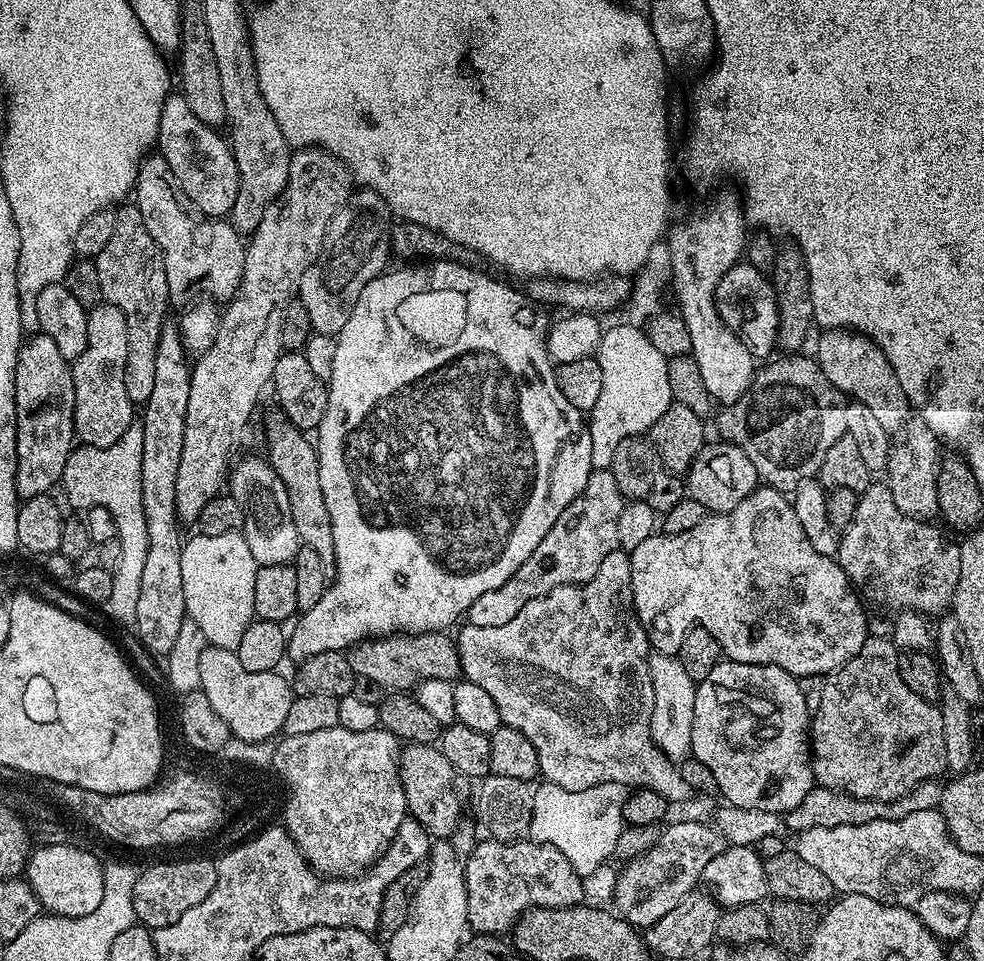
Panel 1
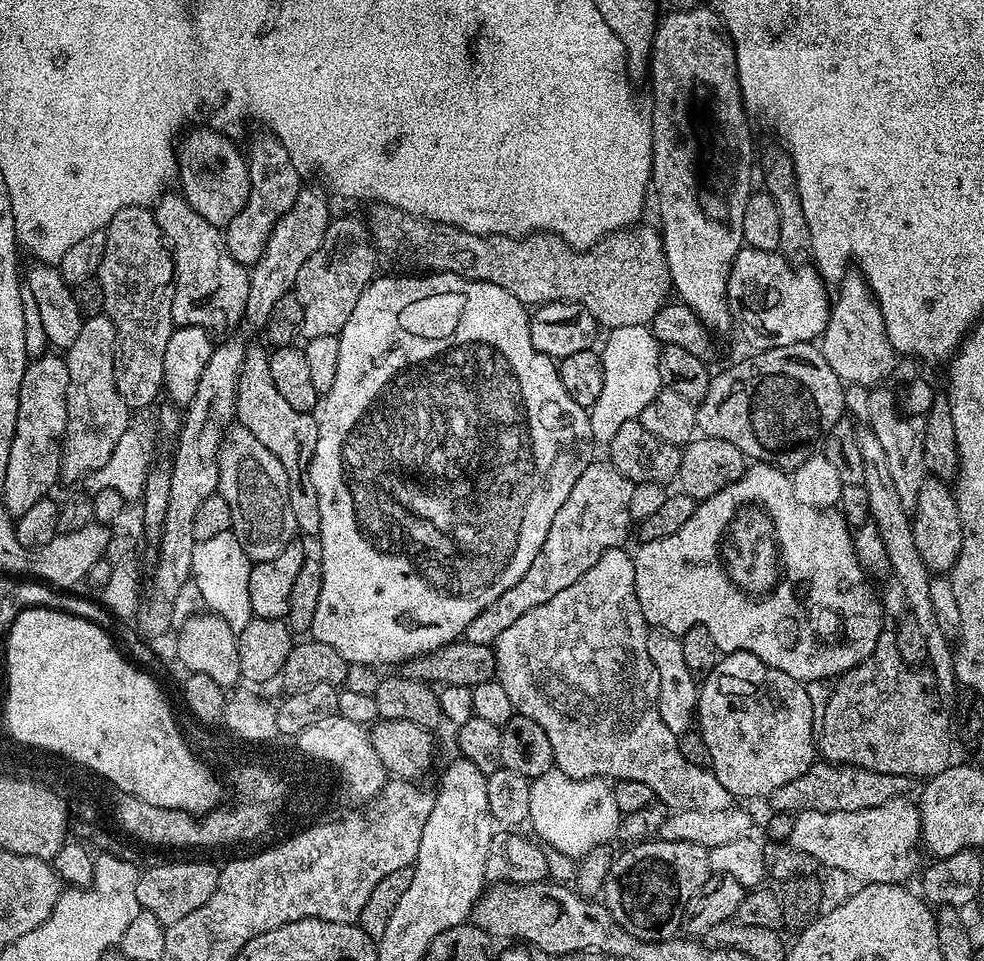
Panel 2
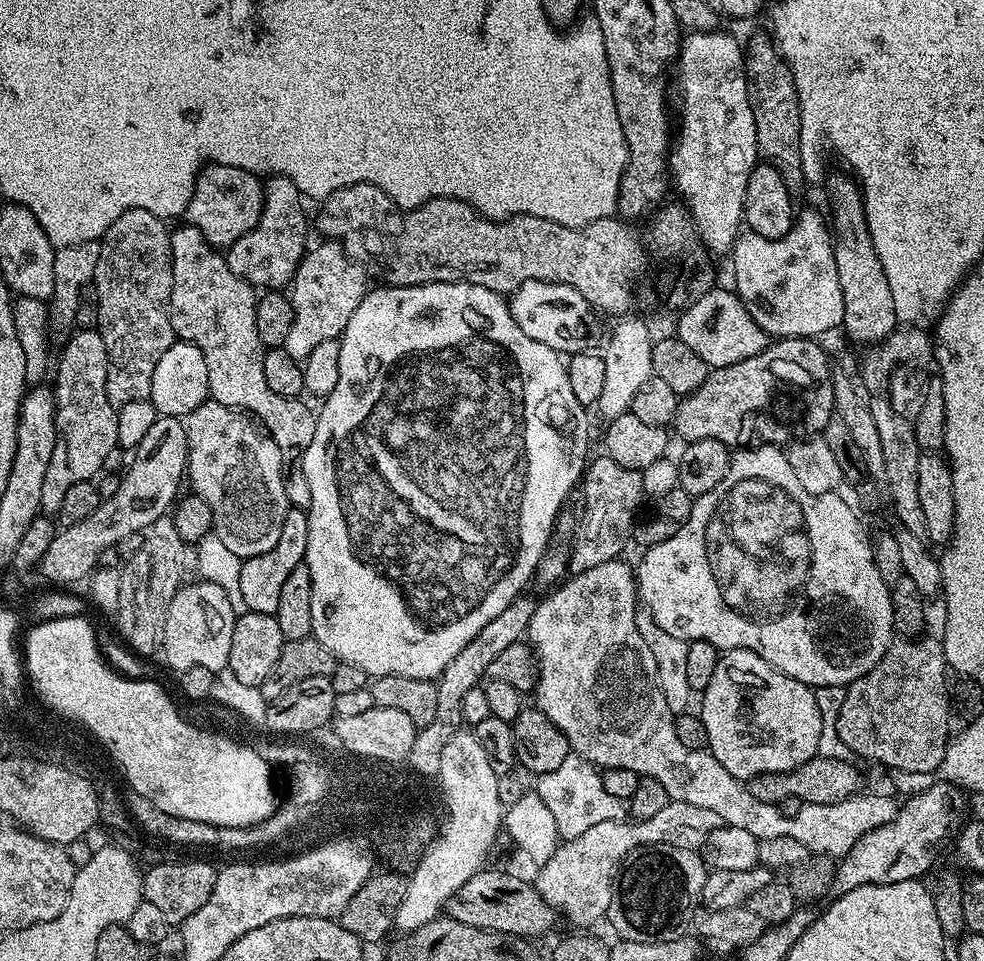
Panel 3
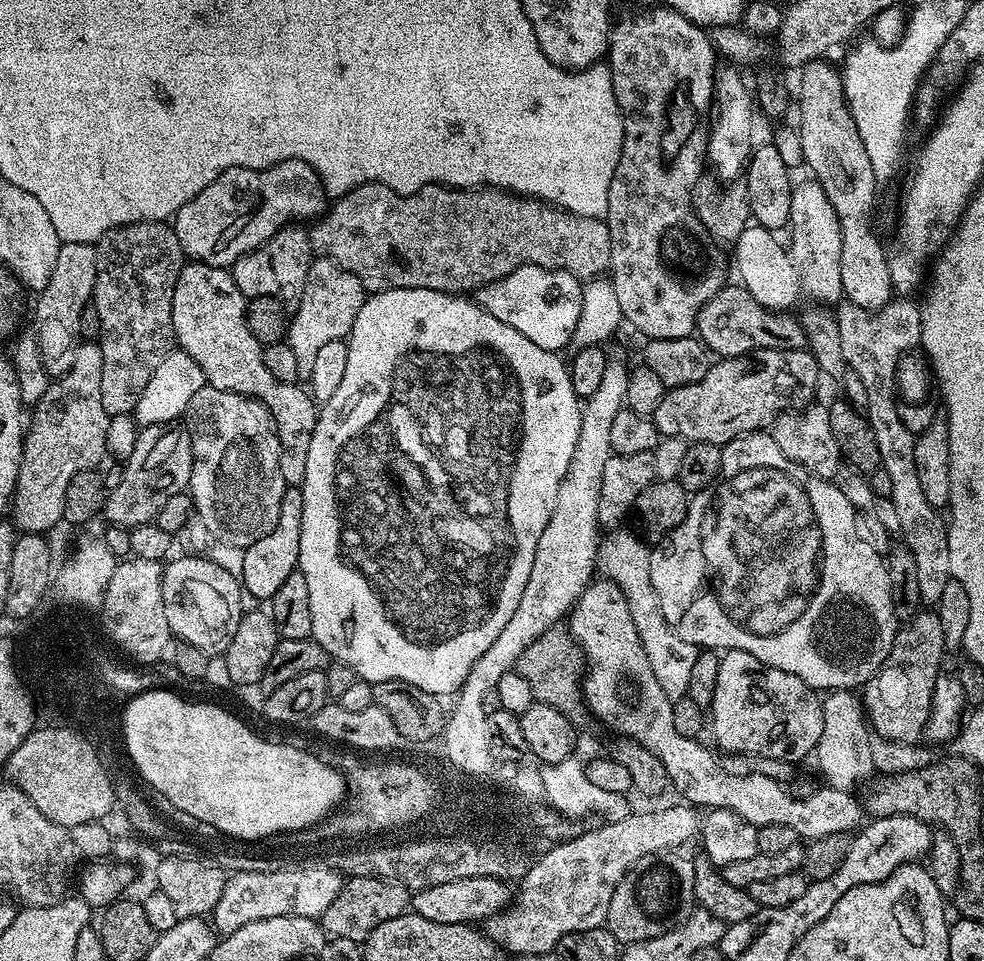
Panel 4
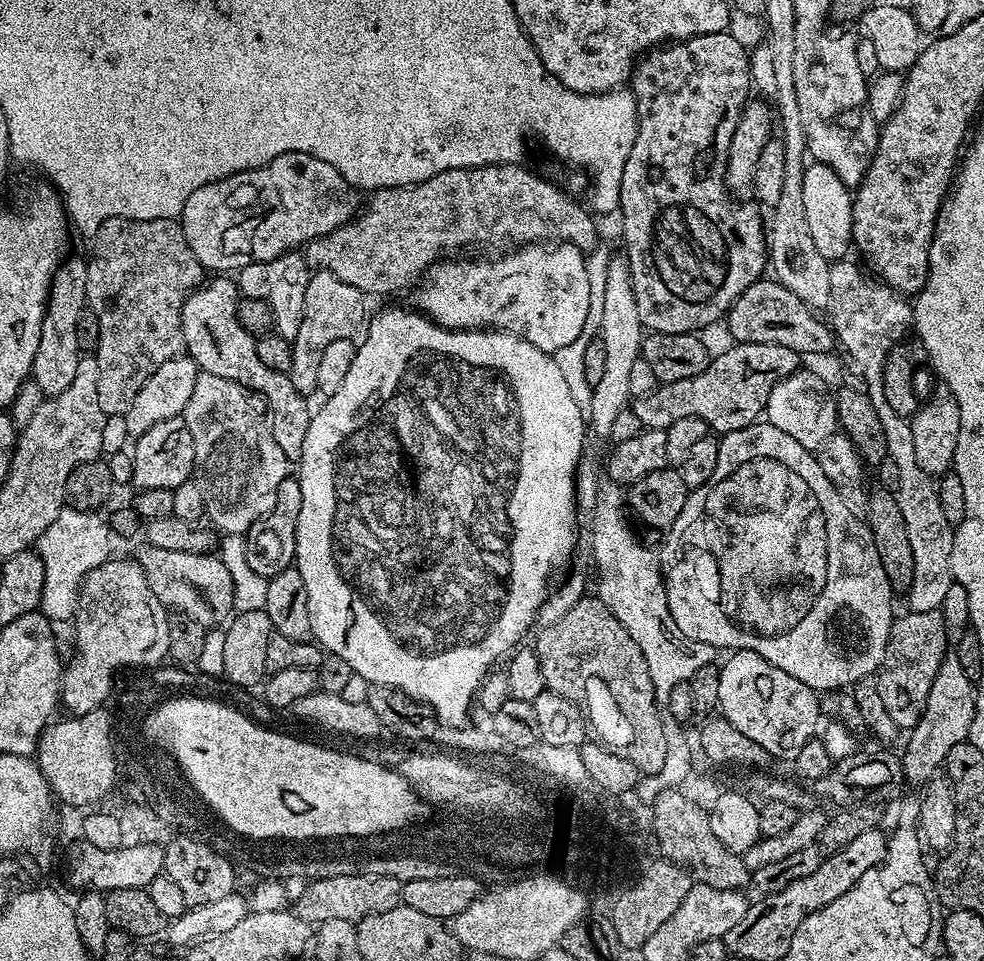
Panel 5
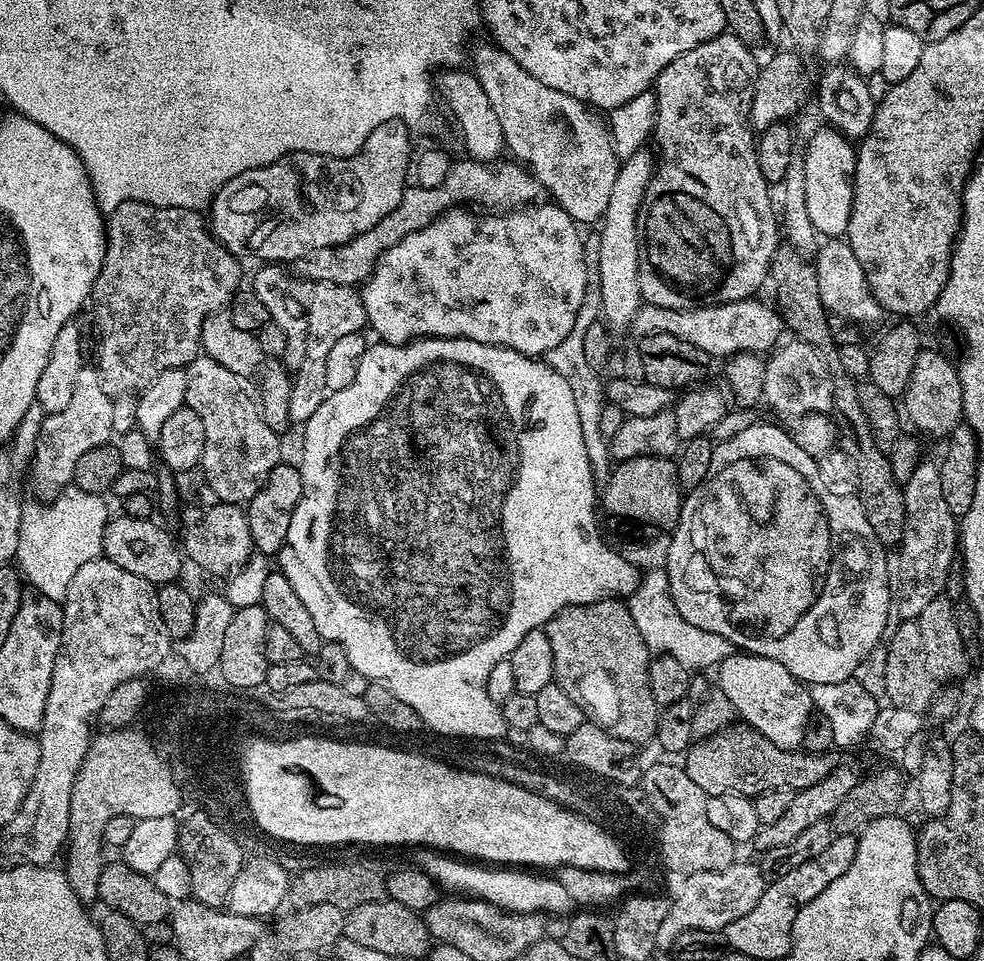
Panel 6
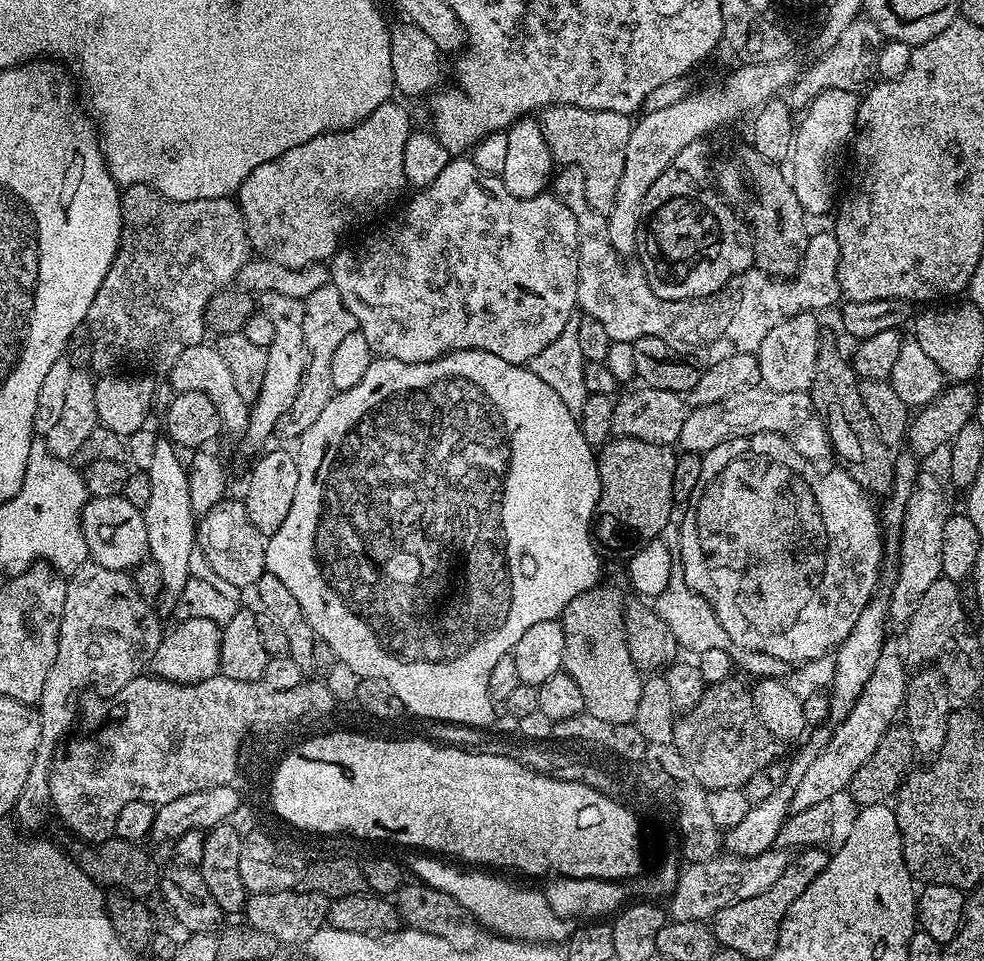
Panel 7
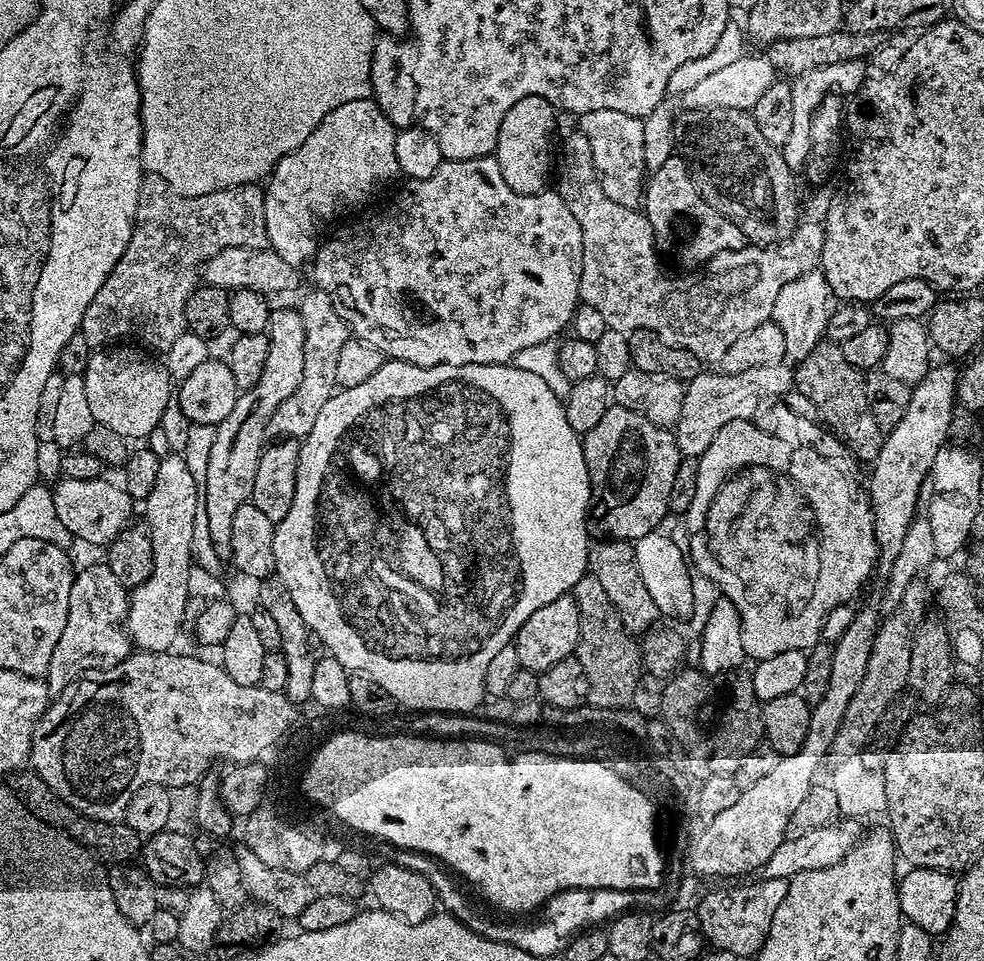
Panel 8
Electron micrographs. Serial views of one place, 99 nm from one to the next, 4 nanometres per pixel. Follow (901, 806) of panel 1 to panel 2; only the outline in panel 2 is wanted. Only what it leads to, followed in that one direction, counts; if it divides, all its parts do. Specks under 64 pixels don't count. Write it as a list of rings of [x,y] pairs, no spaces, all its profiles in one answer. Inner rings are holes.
[[[814,762],[794,782],[786,782],[772,795],[767,797],[766,804],[772,812],[849,812],[850,810],[866,810],[874,806],[889,804],[894,798],[908,796],[916,788],[917,781],[910,776],[894,776],[878,773],[865,768],[855,768],[853,764],[830,764]]]

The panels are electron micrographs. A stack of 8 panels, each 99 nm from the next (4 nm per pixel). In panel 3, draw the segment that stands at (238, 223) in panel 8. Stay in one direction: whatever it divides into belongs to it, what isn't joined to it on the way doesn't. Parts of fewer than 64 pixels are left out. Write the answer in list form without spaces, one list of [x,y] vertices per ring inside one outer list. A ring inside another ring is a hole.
[[[145,208],[126,210],[100,240],[98,266],[92,275],[98,294],[96,328],[108,351],[106,394],[114,405],[150,397],[154,366],[170,350],[174,333],[168,303],[172,293],[172,233],[161,217]]]

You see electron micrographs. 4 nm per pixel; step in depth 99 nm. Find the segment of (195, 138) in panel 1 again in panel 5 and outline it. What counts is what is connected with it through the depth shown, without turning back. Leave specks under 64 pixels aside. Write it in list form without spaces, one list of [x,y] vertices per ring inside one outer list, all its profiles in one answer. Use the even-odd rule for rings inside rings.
[[[287,152],[266,166],[230,174],[194,190],[194,194],[186,198],[178,223],[186,238],[186,246],[190,246],[194,258],[198,258],[205,270],[212,274],[232,274],[251,264],[303,249],[314,238],[322,238],[322,234],[338,230],[338,226],[348,223],[356,215],[362,204],[360,196],[361,193],[346,182],[346,178],[342,178],[330,162],[322,162],[322,158],[305,152]]]

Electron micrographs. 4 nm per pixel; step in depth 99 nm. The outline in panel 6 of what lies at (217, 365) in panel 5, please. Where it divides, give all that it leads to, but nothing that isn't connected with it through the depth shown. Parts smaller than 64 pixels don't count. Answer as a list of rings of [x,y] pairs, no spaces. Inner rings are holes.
[[[221,310],[204,319],[200,346],[203,355],[209,356],[219,365],[226,367],[251,389],[270,430],[277,434],[284,434],[284,431],[290,428],[288,411],[292,382],[289,369],[277,357],[263,352],[262,346],[258,346],[258,338],[255,334],[238,330],[238,326],[234,326],[232,321],[231,311]]]

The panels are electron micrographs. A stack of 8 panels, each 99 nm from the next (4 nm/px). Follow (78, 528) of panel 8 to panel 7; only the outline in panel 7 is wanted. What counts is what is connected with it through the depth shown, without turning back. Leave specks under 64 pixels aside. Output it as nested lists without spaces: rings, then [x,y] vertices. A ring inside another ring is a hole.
[[[119,496],[89,499],[80,516],[80,526],[91,563],[107,569],[129,571],[139,567],[148,556],[148,535],[143,511]]]

